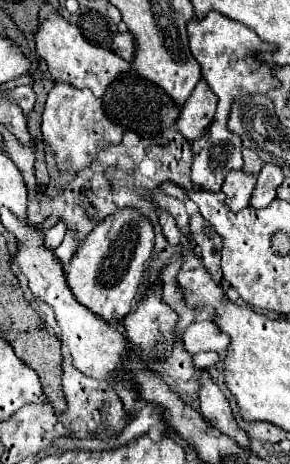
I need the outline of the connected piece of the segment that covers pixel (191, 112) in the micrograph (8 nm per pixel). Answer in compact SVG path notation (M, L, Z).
M202 79L192 91L192 97L186 101L176 125L186 139L194 141L202 137L202 131L206 131L208 123L214 117L214 111L216 111L216 95L210 91L208 83Z

